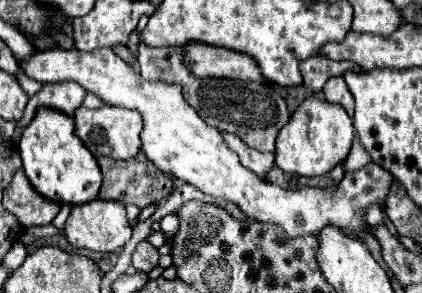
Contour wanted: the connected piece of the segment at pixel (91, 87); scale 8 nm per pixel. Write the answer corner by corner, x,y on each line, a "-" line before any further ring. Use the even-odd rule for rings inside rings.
98,48
94,52
78,52
78,50
38,50
26,60
18,60
24,74
42,84
48,82
78,82
86,92
96,94
104,104
134,108
144,118
142,130
142,150
146,156
166,174
180,178
196,188
200,188
208,196
222,196
226,200
236,202
242,212
250,220
258,222
274,222
284,228
288,238
296,238
300,234
316,234
324,226
332,224
342,228
348,234
354,234
366,226
364,208
368,204
378,204
390,190
392,176
378,164
370,164
360,172
344,174
344,180
336,186
336,190
320,190
320,188
304,188
304,190
282,190
280,186
270,184
268,180
258,178
252,170
244,168
236,156
228,148
222,138
222,132
216,126
206,124
184,100
182,88
178,84
168,84
162,80
148,82
144,80
132,66
128,66
122,58
118,58
110,48

